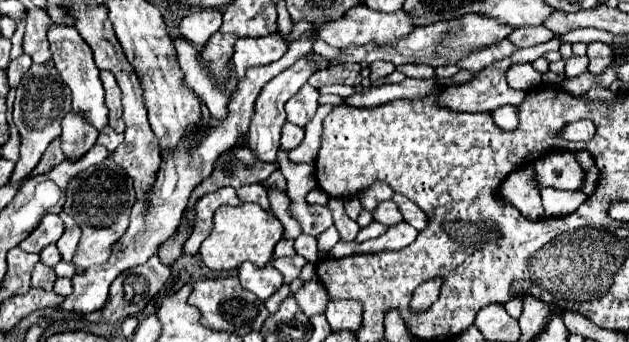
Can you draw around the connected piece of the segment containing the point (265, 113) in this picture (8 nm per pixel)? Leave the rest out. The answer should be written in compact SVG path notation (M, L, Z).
M309 52L307 56L299 58L299 62L295 62L291 68L283 70L281 74L277 74L269 84L265 84L265 88L261 90L261 94L257 96L255 102L255 116L251 120L251 128L247 134L247 146L255 152L255 156L263 162L275 162L277 160L277 150L279 150L279 138L281 138L281 128L285 124L285 102L309 80L309 76L317 70L317 64L313 60L315 52Z

